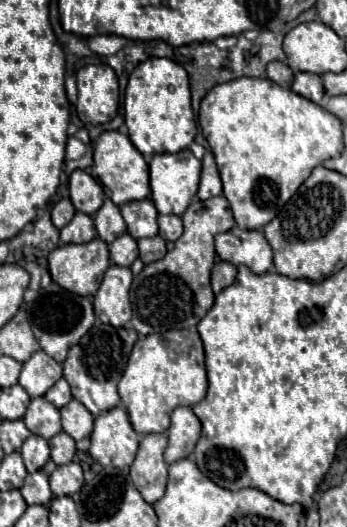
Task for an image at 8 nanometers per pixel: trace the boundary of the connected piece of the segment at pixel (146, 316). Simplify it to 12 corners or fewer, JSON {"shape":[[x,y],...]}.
{"shape":[[222,195],[194,197],[184,233],[132,281],[142,337],[194,329],[214,303],[214,235]]}

